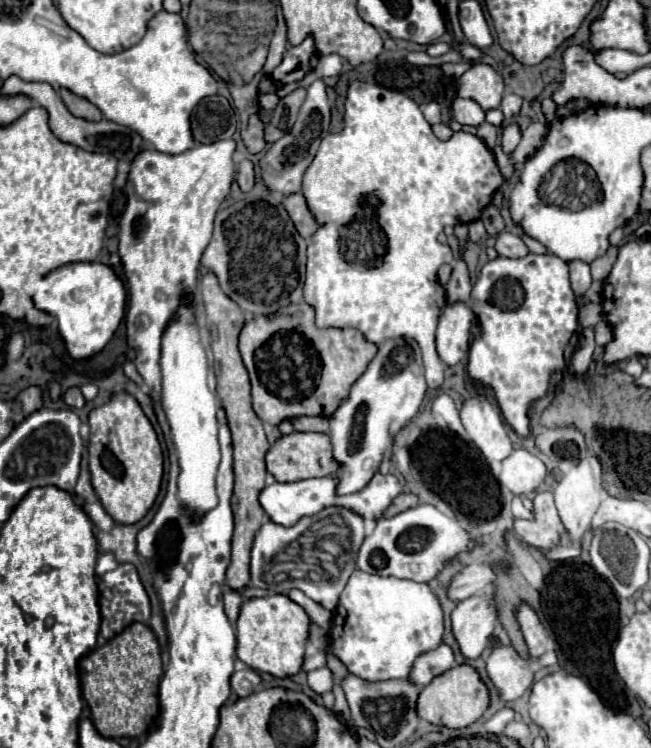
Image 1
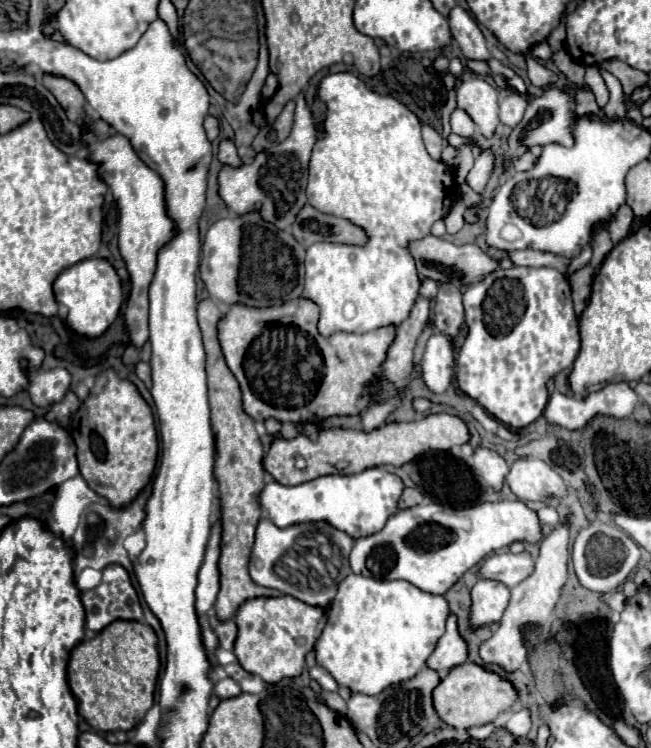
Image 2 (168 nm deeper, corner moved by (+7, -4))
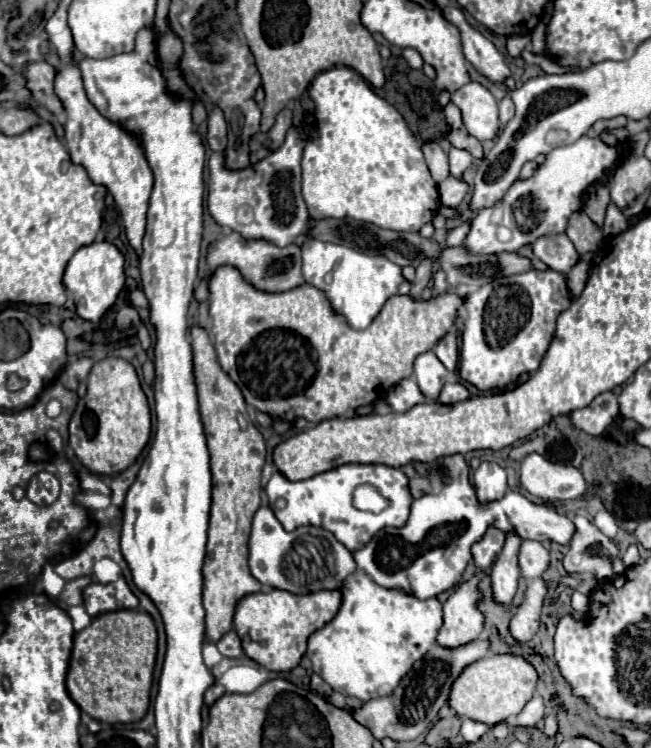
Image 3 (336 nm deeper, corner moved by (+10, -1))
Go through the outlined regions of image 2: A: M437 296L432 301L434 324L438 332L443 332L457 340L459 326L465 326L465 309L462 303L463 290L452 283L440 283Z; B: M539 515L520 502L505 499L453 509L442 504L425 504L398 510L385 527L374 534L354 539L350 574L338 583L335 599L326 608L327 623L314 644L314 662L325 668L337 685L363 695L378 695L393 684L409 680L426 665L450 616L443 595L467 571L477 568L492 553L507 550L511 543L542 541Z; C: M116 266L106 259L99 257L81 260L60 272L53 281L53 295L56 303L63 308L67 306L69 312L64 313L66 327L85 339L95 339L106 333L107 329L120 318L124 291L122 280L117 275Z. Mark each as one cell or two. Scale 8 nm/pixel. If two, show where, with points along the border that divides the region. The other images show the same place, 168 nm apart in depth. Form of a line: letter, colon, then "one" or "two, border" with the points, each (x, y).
A: one
B: two, border (351, 572), (377, 579), (405, 579), (424, 591), (441, 595)
C: one

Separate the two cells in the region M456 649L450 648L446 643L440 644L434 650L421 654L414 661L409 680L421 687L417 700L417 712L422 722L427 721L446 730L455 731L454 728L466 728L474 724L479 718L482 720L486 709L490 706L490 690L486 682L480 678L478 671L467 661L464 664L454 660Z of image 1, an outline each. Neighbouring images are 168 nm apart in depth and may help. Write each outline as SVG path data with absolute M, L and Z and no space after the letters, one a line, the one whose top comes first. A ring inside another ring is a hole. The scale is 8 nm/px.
M446 643L421 654L414 661L409 680L415 682L419 687L430 684L436 676L440 676L440 674L456 665L457 660L454 660L454 654L457 654L457 650L450 648Z
M467 661L456 663L455 666L446 670L432 679L430 684L421 687L417 700L417 712L422 722L427 721L437 726L443 726L446 730L455 731L454 728L466 728L474 724L479 718L482 720L486 709L490 706L490 690L486 682L480 678L478 671Z

